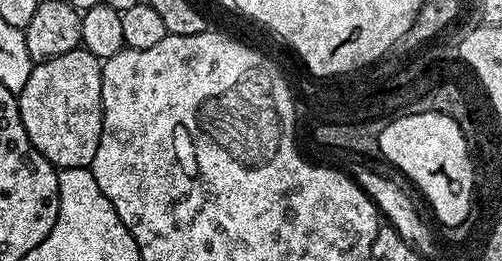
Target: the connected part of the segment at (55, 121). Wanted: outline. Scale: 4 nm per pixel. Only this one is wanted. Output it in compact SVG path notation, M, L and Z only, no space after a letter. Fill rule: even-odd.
M77 48L33 65L26 86L18 93L26 136L38 153L57 168L91 167L102 132L101 59Z

